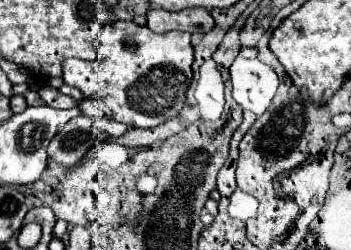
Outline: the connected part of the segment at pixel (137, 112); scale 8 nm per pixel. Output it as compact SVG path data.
M121 19L111 23L111 31L117 33L115 49L111 45L99 61L67 59L63 63L63 81L77 87L85 99L103 99L105 115L127 127L151 129L177 117L185 105L185 93L193 77L191 33L169 31L157 35L147 27Z

